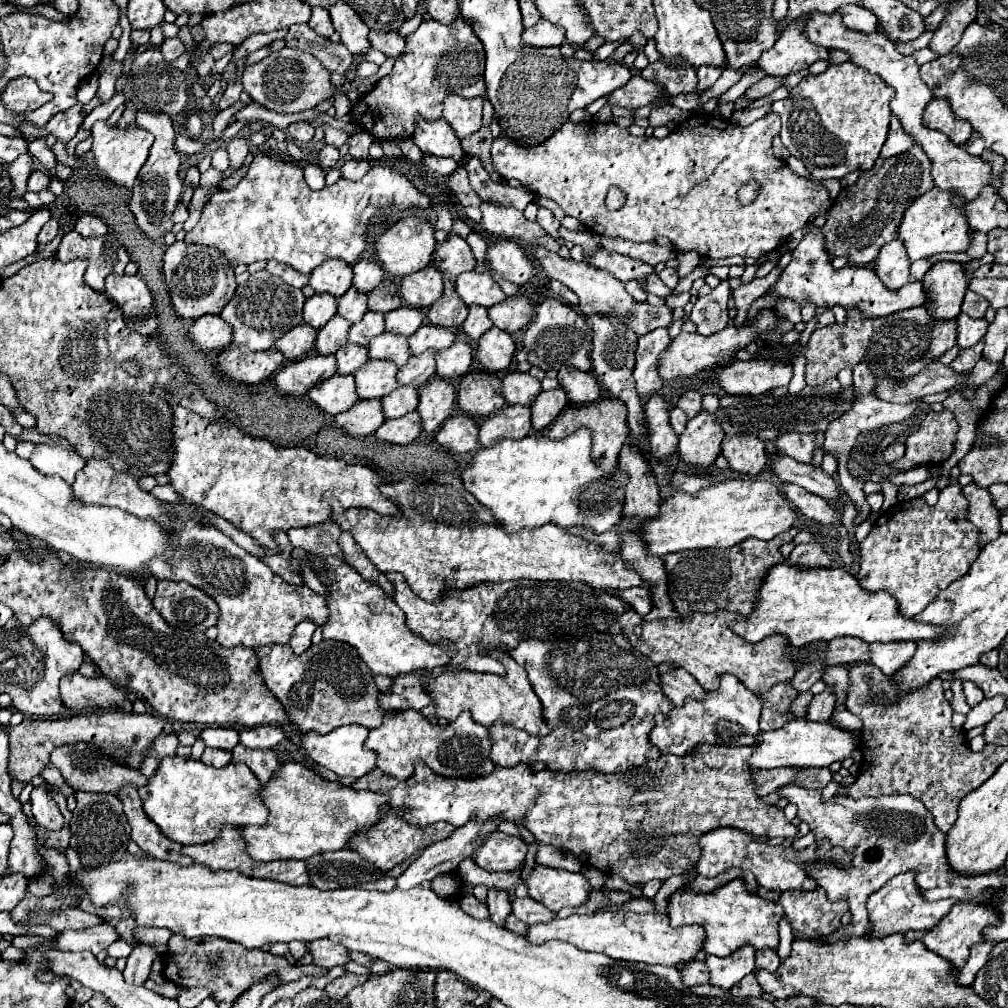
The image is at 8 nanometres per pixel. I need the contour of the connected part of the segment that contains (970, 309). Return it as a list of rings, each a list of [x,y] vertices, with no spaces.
[[[968,289],[961,311],[974,319],[983,318],[988,306],[989,302],[984,297]]]

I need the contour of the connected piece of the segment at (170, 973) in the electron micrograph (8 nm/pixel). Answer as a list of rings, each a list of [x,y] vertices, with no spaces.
[[[172,934],[168,942],[168,958],[164,966],[164,974],[168,980],[172,980],[178,986],[184,988],[208,988],[212,992],[212,998],[216,1002],[234,1002],[242,992],[250,988],[252,982],[276,972],[280,976],[280,982],[292,982],[298,980],[304,974],[324,974],[326,968],[310,966],[292,966],[284,956],[276,956],[272,952],[262,950],[248,950],[240,948],[240,944],[232,944],[232,940],[220,940],[218,936],[204,936],[196,940],[188,940],[180,934]]]

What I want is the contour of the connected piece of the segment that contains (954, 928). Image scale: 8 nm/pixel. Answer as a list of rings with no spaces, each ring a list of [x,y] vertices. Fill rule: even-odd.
[[[960,902],[960,904],[956,904],[950,910],[950,914],[946,914],[940,920],[940,924],[936,928],[932,928],[932,932],[914,932],[914,930],[910,930],[910,932],[906,932],[906,940],[920,940],[920,942],[924,942],[928,950],[932,950],[938,956],[950,960],[954,964],[954,968],[960,970],[966,964],[966,960],[968,960],[970,946],[984,940],[982,930],[986,926],[990,926],[990,924],[996,924],[998,922],[998,916],[1000,914],[996,912],[996,904],[988,904],[988,902],[984,902],[984,904]]]

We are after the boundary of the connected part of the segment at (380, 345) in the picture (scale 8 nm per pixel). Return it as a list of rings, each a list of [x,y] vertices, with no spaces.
[[[384,332],[376,338],[372,338],[368,352],[370,352],[370,358],[392,360],[394,364],[398,364],[398,368],[404,366],[410,358],[410,348],[408,348],[406,336],[392,334],[392,332]]]

